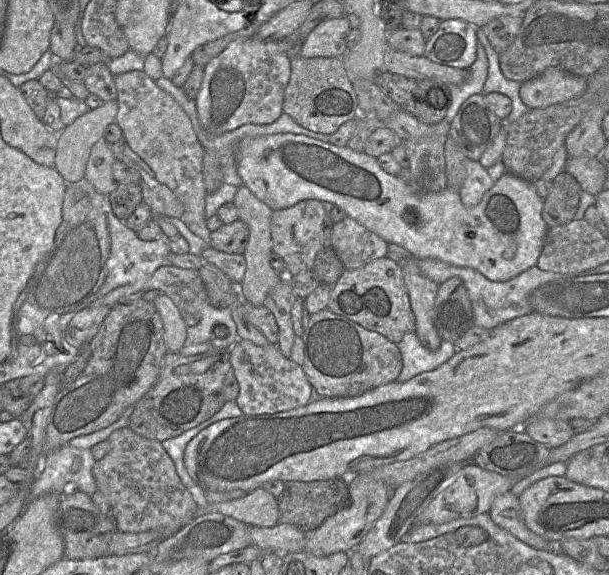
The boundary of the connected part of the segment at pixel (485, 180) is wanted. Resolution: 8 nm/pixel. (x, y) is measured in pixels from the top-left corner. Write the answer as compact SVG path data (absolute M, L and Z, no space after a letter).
M468 159L467 177L459 191L464 207L475 207L481 201L483 195L491 189L494 184L495 182L479 161Z

